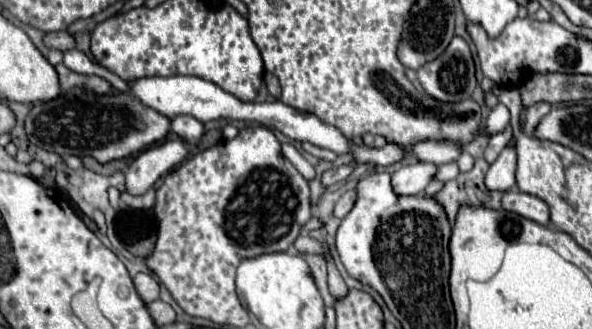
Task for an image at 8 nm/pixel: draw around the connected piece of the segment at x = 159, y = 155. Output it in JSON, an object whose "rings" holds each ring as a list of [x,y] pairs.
{"rings":[[[181,137],[163,141],[155,147],[141,151],[125,173],[127,191],[131,195],[145,195],[159,177],[167,175],[187,155],[189,155],[189,145]]]}

